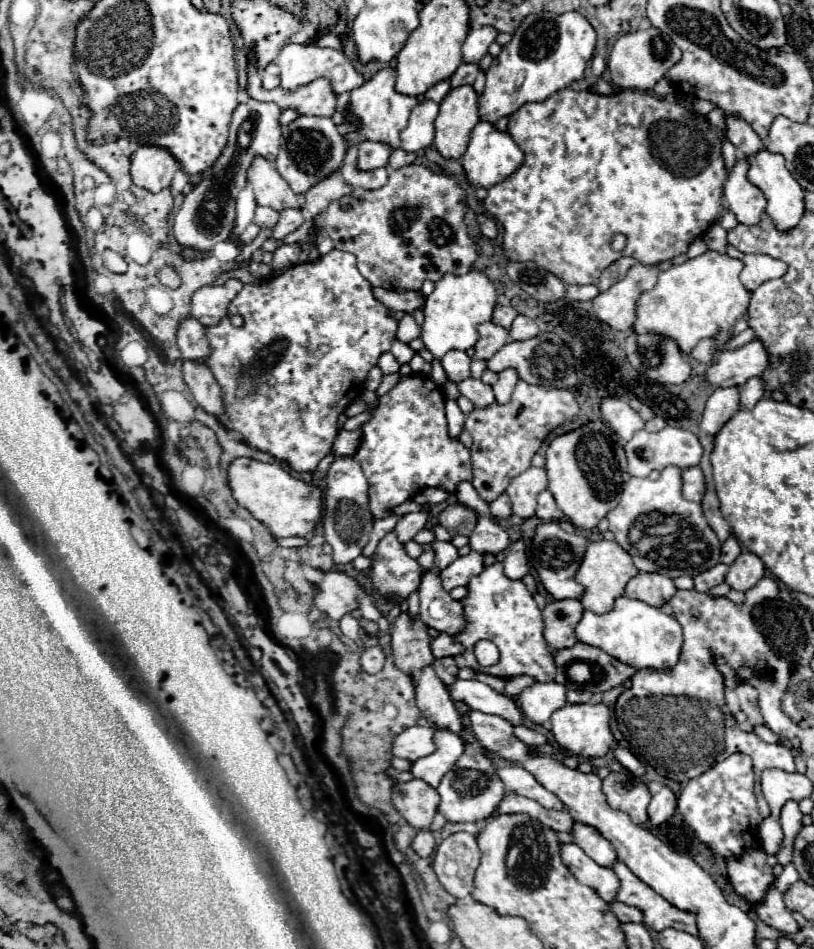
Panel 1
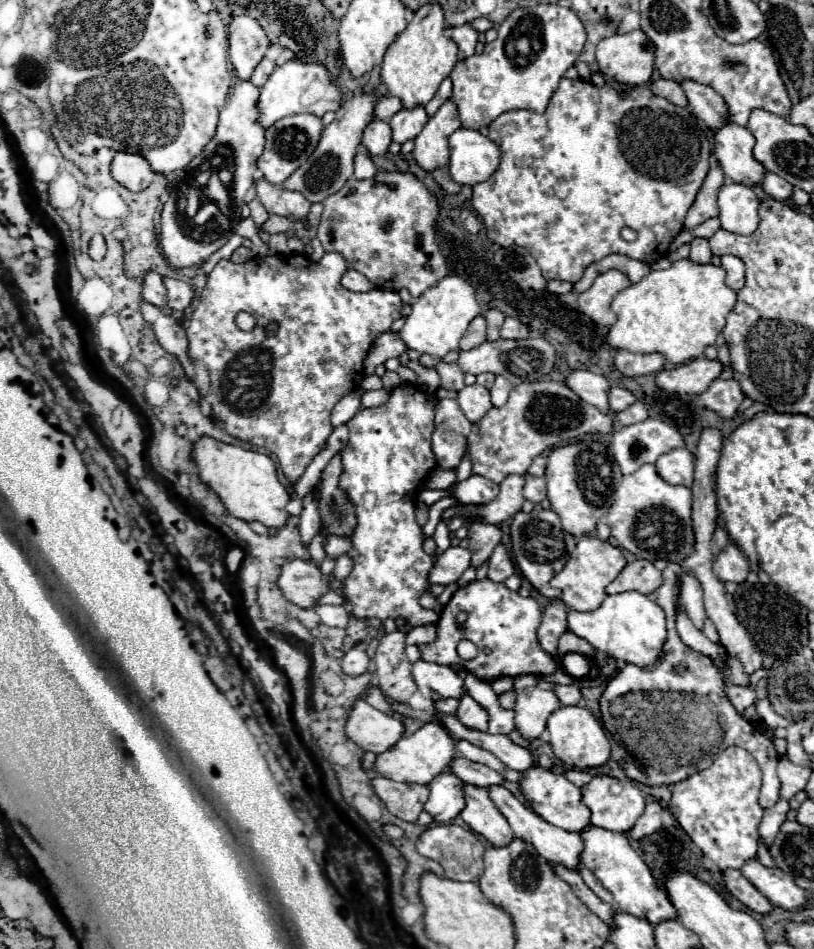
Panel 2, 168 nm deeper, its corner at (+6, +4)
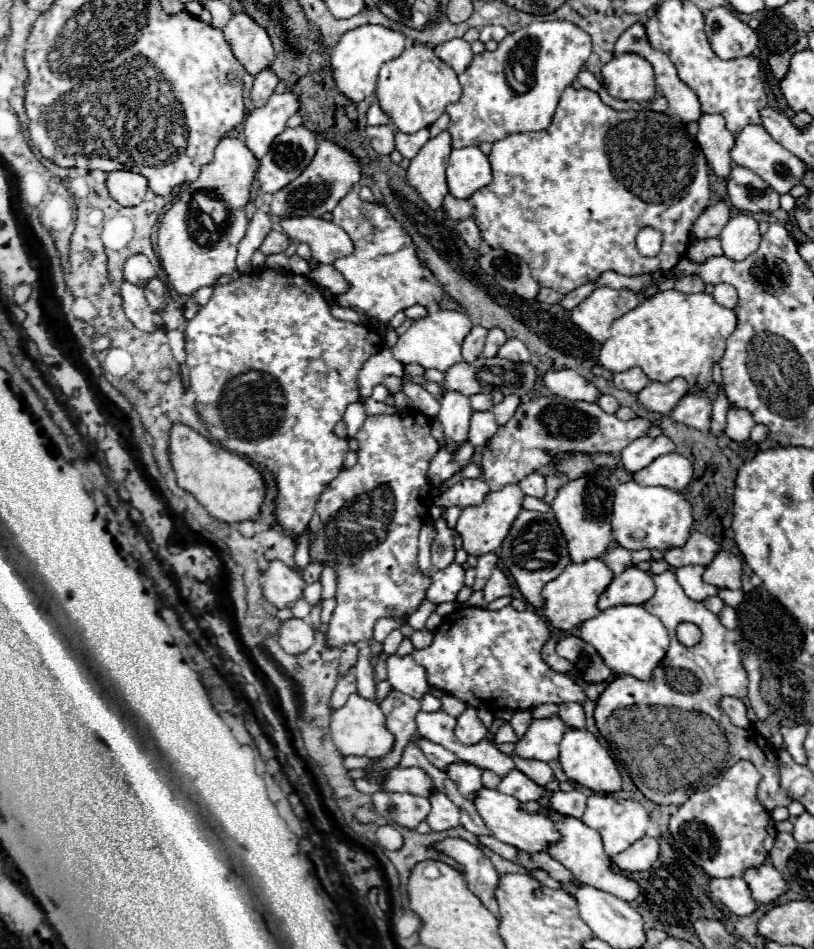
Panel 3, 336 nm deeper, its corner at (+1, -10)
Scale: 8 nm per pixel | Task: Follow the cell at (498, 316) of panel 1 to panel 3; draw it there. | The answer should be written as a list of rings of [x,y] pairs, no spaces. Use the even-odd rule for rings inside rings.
[[[492,328],[492,330],[488,332],[488,336],[486,336],[486,344],[484,344],[482,356],[484,356],[484,358],[494,358],[494,356],[496,356],[496,350],[498,350],[504,342],[506,342],[506,334],[504,334],[502,330]]]

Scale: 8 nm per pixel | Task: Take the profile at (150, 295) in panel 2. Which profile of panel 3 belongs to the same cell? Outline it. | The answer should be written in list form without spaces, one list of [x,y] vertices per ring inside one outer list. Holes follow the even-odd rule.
[[[134,254],[130,256],[124,266],[122,266],[122,272],[124,276],[130,280],[130,282],[136,282],[136,286],[144,286],[144,282],[148,278],[154,278],[156,276],[156,270],[152,268],[150,260],[144,256],[144,254]]]

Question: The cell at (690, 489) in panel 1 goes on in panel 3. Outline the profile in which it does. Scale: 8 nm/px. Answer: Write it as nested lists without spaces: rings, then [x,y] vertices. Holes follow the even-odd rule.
[[[672,452],[656,458],[650,466],[632,472],[630,478],[640,486],[666,486],[672,490],[684,490],[692,480],[692,464]]]

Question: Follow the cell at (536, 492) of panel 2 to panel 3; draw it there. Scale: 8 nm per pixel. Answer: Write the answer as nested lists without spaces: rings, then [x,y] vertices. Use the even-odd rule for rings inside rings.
[[[532,472],[532,474],[528,474],[526,478],[522,478],[522,480],[518,482],[518,486],[520,486],[522,492],[528,494],[528,496],[544,498],[544,492],[546,492],[546,488],[544,488],[544,478],[542,478],[538,472]]]

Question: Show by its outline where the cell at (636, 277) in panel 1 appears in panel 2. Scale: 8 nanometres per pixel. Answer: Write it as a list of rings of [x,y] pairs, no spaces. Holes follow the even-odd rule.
[[[609,270],[597,276],[593,286],[579,294],[579,310],[599,326],[613,326],[617,318],[611,312],[611,300],[629,284],[629,278],[619,270]]]

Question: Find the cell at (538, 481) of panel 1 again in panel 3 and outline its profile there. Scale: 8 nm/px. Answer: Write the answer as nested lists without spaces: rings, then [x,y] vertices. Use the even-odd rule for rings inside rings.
[[[508,484],[500,490],[488,492],[484,502],[478,506],[466,506],[456,522],[456,532],[462,538],[462,548],[472,556],[482,556],[486,552],[496,552],[506,538],[512,522],[516,520],[516,514],[522,510],[524,492],[518,484]]]

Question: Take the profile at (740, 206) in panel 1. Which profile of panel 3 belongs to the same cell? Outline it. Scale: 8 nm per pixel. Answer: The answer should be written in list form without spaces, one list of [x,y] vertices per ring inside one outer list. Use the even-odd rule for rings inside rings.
[[[736,214],[724,226],[720,240],[722,240],[722,250],[726,258],[736,262],[744,260],[746,256],[754,254],[760,246],[758,222],[748,214]]]

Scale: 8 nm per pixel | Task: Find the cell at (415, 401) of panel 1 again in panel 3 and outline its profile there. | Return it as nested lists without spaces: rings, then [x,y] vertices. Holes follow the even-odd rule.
[[[406,412],[406,414],[394,414],[394,416],[368,416],[362,424],[362,428],[356,434],[358,440],[358,462],[352,468],[342,470],[320,494],[316,508],[314,508],[314,516],[310,520],[310,560],[312,562],[320,562],[322,566],[330,566],[336,570],[336,578],[338,578],[338,588],[336,588],[336,608],[332,612],[332,618],[328,622],[328,630],[326,630],[326,646],[328,648],[340,648],[344,644],[356,644],[362,640],[372,640],[372,628],[380,618],[386,616],[410,616],[414,610],[418,610],[418,606],[424,602],[426,590],[432,584],[432,578],[424,576],[418,568],[418,532],[424,524],[426,518],[426,510],[430,506],[430,482],[428,482],[428,466],[430,460],[434,458],[434,454],[438,452],[438,442],[432,438],[430,434],[430,420],[422,414],[422,412]]]

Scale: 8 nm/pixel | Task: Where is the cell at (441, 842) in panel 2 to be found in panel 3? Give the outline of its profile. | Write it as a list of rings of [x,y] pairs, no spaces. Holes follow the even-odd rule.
[[[460,838],[442,840],[440,844],[436,844],[436,850],[446,852],[464,866],[464,878],[468,882],[468,888],[480,898],[484,908],[488,908],[496,918],[500,918],[498,902],[494,896],[500,874],[494,870],[492,862],[482,854],[482,850]]]

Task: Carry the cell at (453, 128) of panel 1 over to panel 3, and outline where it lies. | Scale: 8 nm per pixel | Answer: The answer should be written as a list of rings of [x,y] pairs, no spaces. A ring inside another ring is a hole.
[[[442,132],[436,138],[430,138],[422,150],[412,158],[410,168],[406,170],[408,184],[420,194],[420,198],[432,208],[440,210],[442,200],[448,194],[446,184],[446,162],[450,154],[448,132]]]

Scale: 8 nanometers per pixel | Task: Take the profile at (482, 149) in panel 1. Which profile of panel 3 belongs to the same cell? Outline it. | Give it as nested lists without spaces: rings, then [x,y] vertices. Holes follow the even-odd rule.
[[[478,146],[456,148],[448,158],[446,168],[448,190],[454,198],[470,198],[482,186],[492,182],[492,168]]]

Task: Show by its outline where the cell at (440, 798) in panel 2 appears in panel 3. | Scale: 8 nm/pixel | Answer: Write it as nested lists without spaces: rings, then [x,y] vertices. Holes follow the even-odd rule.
[[[434,790],[430,794],[430,804],[432,810],[426,816],[426,822],[432,830],[450,830],[460,826],[460,808],[446,794]]]

